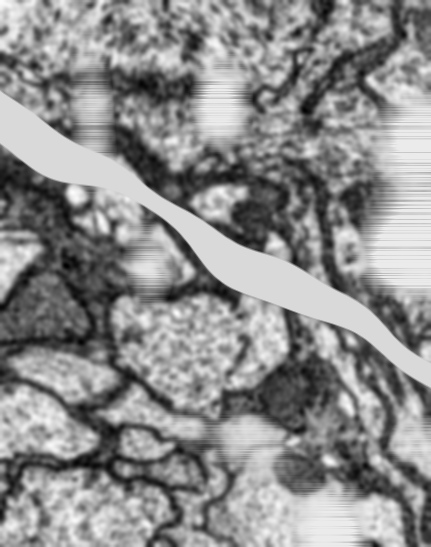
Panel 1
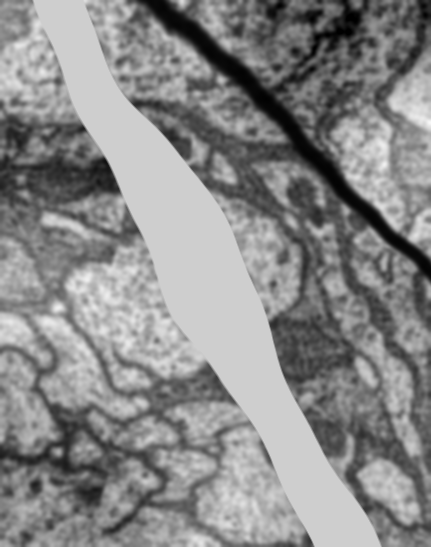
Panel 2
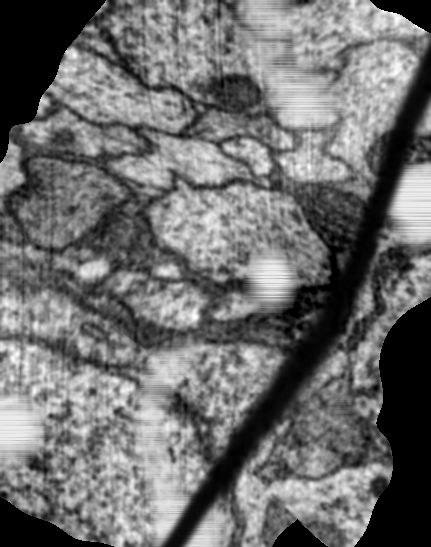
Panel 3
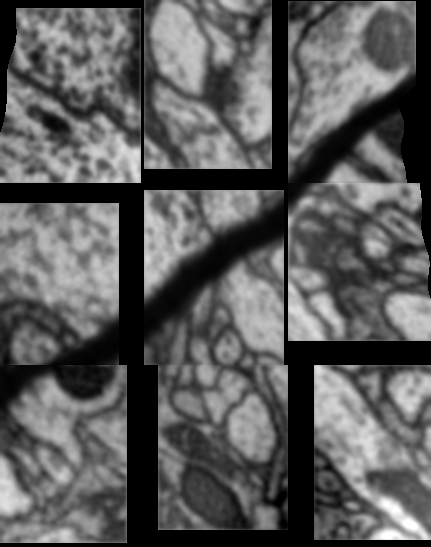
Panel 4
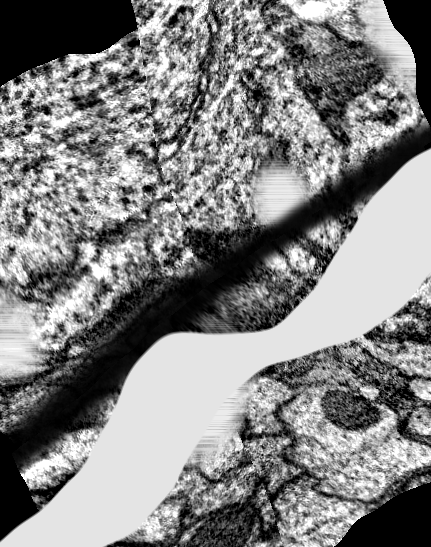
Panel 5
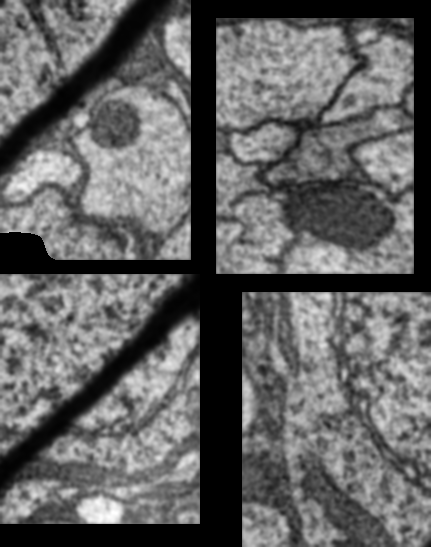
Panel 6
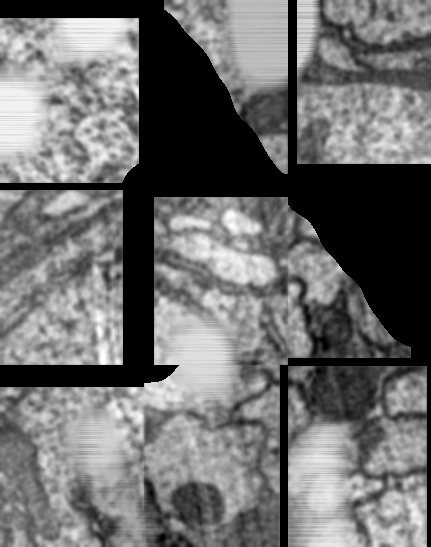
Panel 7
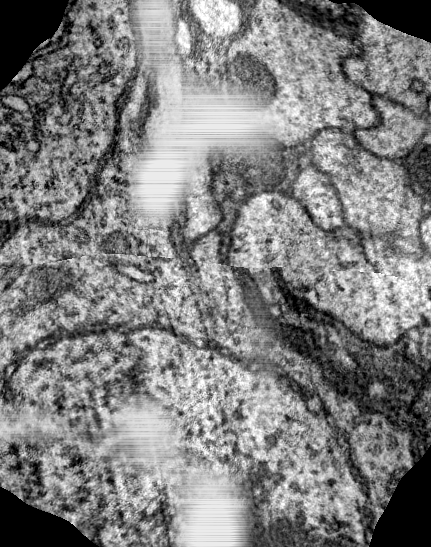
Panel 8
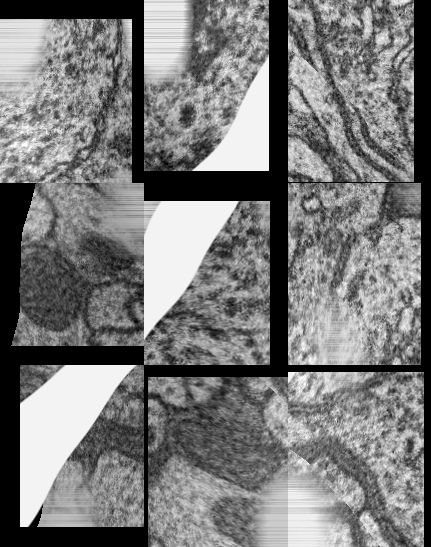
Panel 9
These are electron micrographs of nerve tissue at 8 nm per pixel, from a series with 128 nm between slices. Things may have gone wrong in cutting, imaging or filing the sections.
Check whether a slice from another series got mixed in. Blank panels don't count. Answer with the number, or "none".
4

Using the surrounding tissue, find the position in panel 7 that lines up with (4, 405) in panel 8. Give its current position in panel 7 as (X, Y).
(114, 533)

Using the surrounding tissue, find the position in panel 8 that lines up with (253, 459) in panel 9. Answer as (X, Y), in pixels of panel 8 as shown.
(237, 154)

